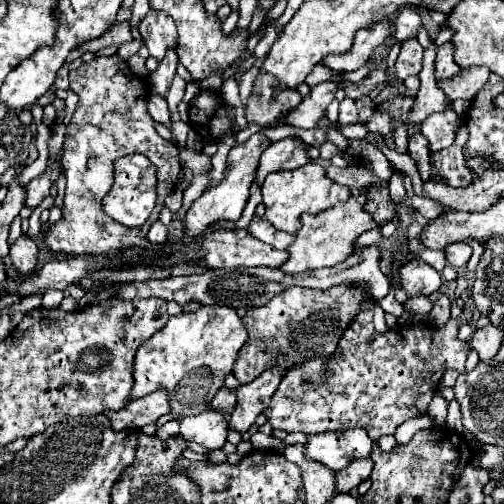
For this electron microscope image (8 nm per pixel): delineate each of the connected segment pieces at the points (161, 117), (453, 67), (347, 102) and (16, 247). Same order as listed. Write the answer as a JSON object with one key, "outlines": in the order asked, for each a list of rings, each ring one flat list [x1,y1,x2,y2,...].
{"outlines":[[[152,94,147,99,148,112,155,121,159,121,171,130,172,121,166,100,159,94]],[[448,41,438,47,436,55,436,79,450,79,460,73,460,67,454,63,454,45]],[[344,97,344,101,340,103,340,119,338,119,340,125,352,125,352,123,358,123,358,107,352,99]],[[20,235,10,245,10,261,18,269,20,277,26,277,26,275,30,275,36,269,38,253,40,253,38,245,30,237,26,237,26,235]]]}

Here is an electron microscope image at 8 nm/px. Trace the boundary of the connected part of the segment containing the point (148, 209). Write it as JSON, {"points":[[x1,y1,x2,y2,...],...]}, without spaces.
{"points":[[132,154,114,163,114,187,104,197,104,211,124,223,126,227,138,227,146,222,156,204,156,169,149,159,141,154]]}

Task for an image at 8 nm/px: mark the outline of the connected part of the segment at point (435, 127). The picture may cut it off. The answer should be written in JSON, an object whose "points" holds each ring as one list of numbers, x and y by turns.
{"points":[[452,109,432,113,422,125,420,133,430,141,432,151,440,151,454,141,454,131,460,123,460,117]]}

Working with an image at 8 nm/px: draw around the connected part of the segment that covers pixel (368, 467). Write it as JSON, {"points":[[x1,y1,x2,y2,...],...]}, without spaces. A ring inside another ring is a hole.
{"points":[[364,457,364,461,352,461,348,469,336,471,336,489,340,493,348,493,350,489,358,487,366,477,372,473,372,459]]}

